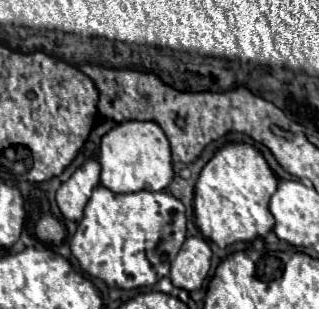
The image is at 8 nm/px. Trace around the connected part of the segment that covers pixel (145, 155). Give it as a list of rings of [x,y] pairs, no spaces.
[[[123,121],[117,127],[113,127],[107,135],[101,139],[101,185],[115,191],[115,193],[135,193],[147,187],[147,191],[163,191],[173,180],[172,154],[169,149],[169,141],[159,125],[153,121]]]

